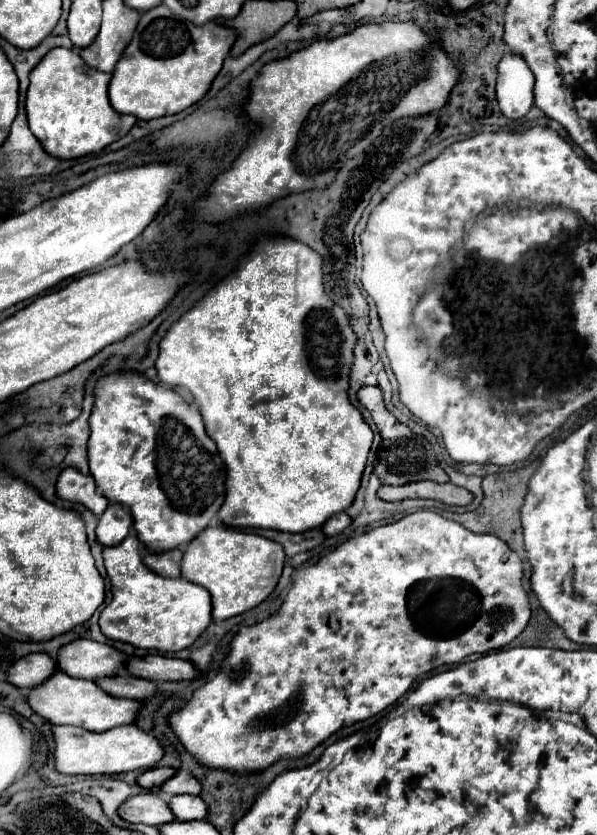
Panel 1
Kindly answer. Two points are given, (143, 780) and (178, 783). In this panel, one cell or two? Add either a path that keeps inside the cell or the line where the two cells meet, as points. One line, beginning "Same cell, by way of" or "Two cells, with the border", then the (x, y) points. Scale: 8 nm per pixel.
Two cells, with the border (156, 790), (157, 788), (159, 788), (160, 785), (162, 785), (162, 783), (165, 783), (172, 775), (174, 775), (175, 770)

